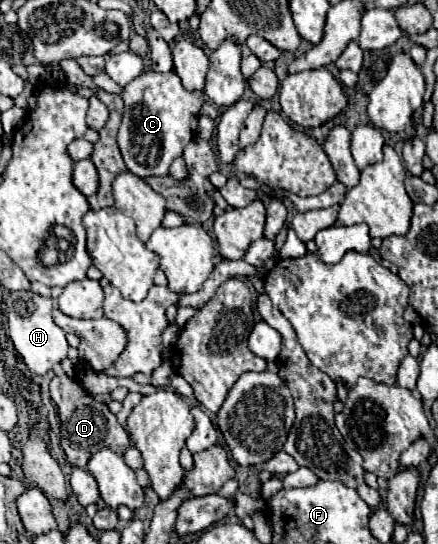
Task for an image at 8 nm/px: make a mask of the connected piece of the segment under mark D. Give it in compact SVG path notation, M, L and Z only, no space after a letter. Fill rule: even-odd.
M59 374L51 380L51 398L59 406L61 416L61 448L67 454L67 462L71 466L85 468L89 458L99 452L101 448L109 448L117 454L125 454L125 450L131 446L129 436L125 428L117 422L117 418L109 412L107 404L93 400L91 394L87 394L73 378Z

